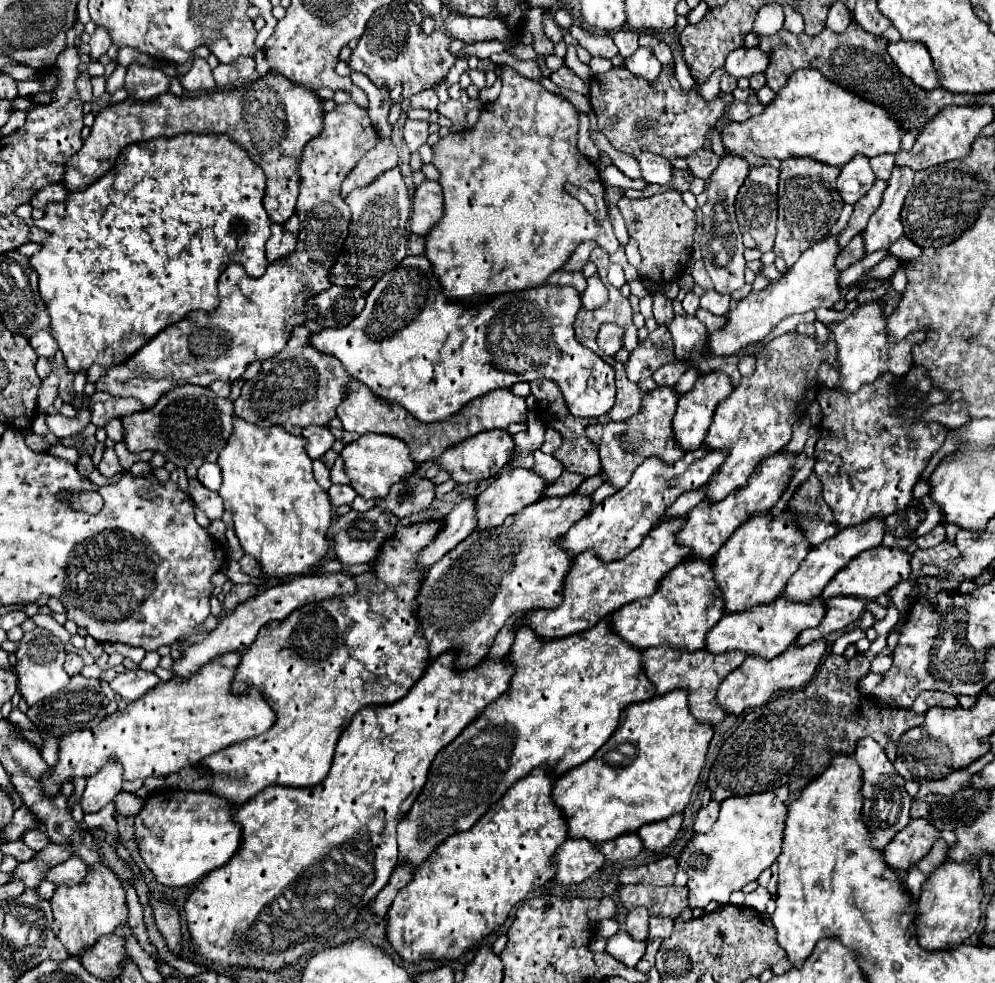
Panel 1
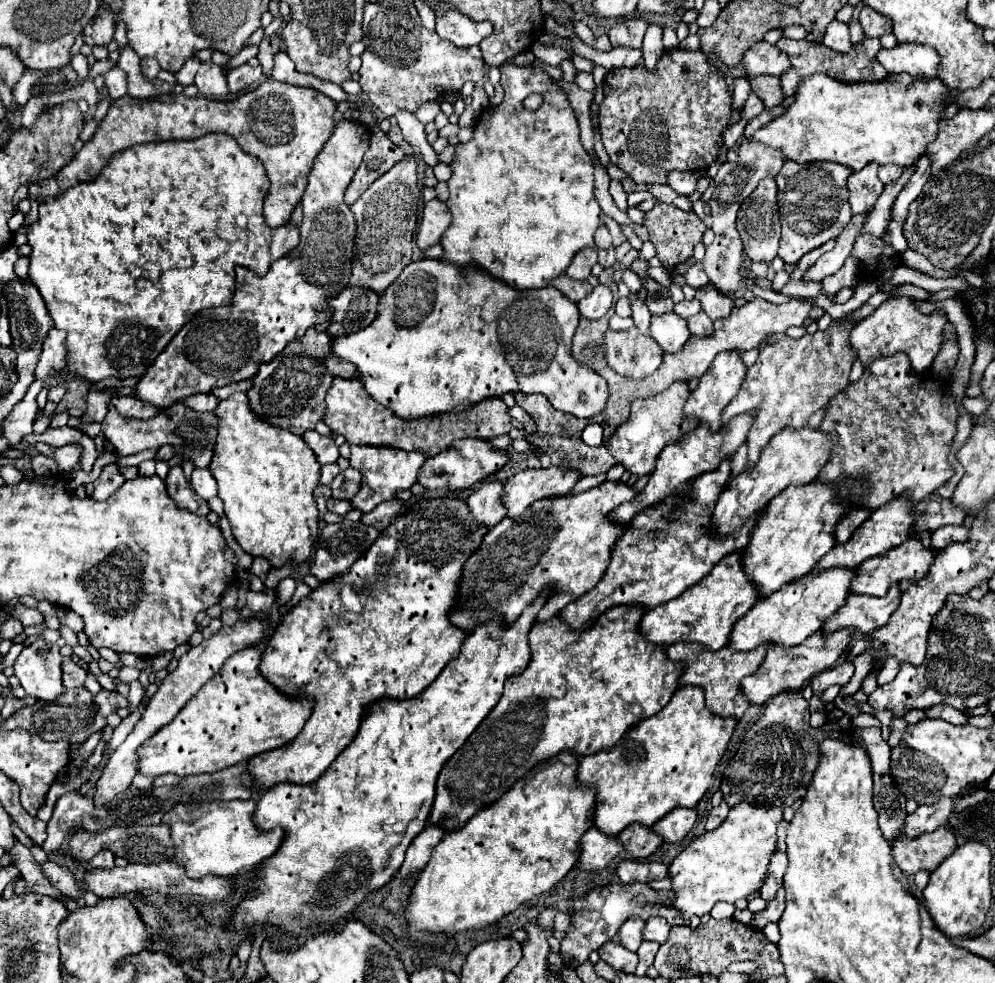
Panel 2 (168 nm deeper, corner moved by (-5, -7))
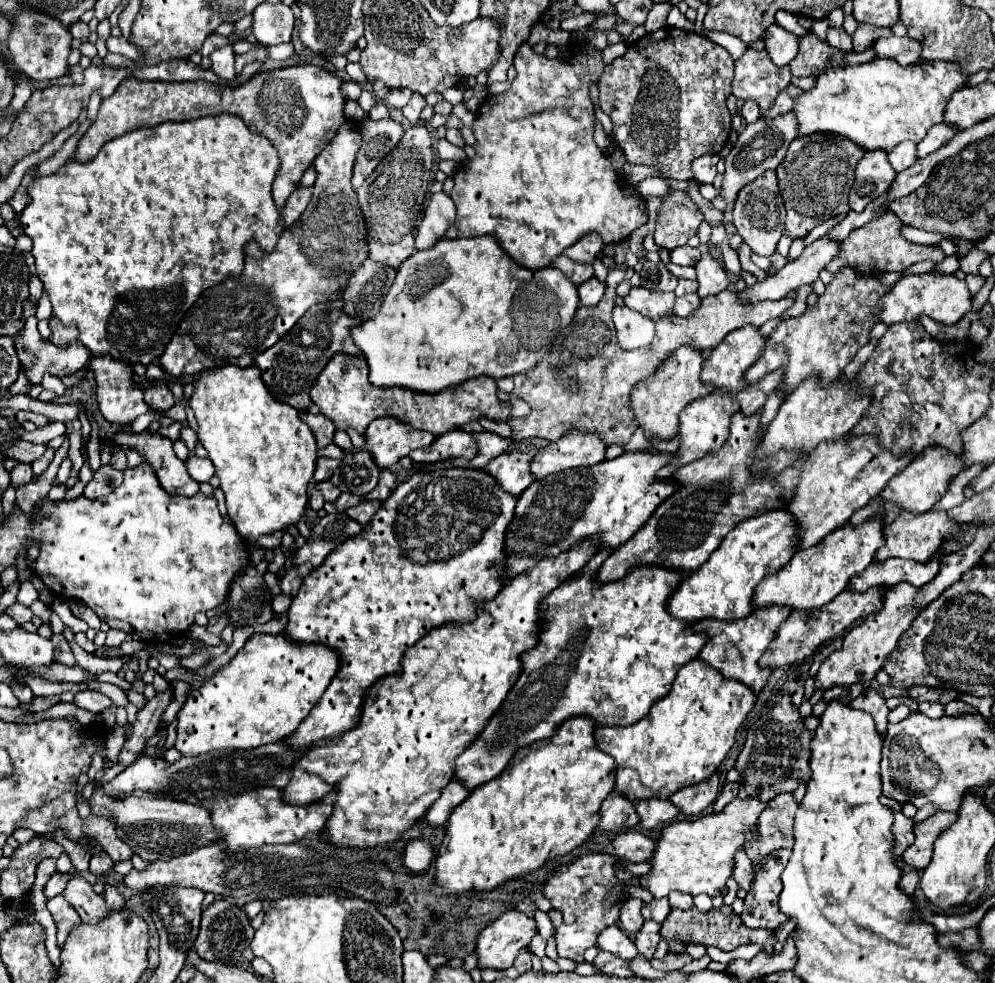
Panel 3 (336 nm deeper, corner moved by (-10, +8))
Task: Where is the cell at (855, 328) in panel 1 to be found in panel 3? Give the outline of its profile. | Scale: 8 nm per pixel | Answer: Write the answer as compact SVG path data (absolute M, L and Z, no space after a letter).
M909 274L903 276L883 298L883 310L877 316L885 324L897 324L897 322L915 322L919 320L921 314L927 314L935 322L941 324L957 324L969 310L971 310L971 300L973 296L967 290L965 280L959 280L957 276L947 276L947 274Z

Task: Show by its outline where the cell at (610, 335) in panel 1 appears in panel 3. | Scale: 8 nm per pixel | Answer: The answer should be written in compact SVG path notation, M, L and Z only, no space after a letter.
M627 306L613 308L613 324L615 324L617 338L623 350L649 346L653 340L653 332L655 332L653 320L641 316L639 312L629 310Z

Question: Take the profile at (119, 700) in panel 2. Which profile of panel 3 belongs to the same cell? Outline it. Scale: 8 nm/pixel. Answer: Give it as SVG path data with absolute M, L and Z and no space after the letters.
M81 690L81 692L75 694L75 704L77 704L79 708L85 708L85 710L89 710L89 712L99 714L99 712L103 712L107 706L111 706L111 700L109 700L105 694L101 694L101 692Z

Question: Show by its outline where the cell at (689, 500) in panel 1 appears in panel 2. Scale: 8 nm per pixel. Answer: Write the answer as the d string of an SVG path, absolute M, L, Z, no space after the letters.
M742 445L736 453L734 453L734 457L732 457L732 473L730 473L730 479L728 479L728 483L726 483L726 487L732 483L732 479L736 479L734 475L740 475L744 469L746 469L746 445Z

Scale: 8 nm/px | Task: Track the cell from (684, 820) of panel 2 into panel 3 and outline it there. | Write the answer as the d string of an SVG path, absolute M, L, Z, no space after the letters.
M715 772L709 780L677 790L671 800L685 816L699 816L719 794L719 774Z

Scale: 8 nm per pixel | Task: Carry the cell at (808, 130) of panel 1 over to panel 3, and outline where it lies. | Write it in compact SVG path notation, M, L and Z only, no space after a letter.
M879 58L859 66L847 68L827 68L819 74L815 88L803 92L795 102L795 116L799 120L799 134L815 134L815 132L833 132L841 134L865 150L885 150L889 152L903 140L921 142L927 130L939 122L943 122L945 106L955 90L965 86L969 76L961 72L959 64L953 62L921 62L913 66L899 66L895 60Z

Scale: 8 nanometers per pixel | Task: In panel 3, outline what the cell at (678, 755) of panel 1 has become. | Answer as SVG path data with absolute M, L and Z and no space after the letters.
M695 658L679 668L679 674L673 682L671 692L653 704L649 714L631 726L601 726L597 732L597 746L615 758L617 762L617 778L615 790L625 794L629 800L645 800L645 798L669 798L683 786L697 784L709 778L719 764L725 760L727 752L735 742L737 728L743 724L747 714L753 710L757 696L749 686L739 680L723 678L715 668Z

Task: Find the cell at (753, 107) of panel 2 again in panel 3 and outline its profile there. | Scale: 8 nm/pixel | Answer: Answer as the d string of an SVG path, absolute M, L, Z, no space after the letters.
M745 102L743 108L741 108L741 116L743 116L743 120L747 124L757 122L759 120L759 108L757 108L757 104L755 102Z

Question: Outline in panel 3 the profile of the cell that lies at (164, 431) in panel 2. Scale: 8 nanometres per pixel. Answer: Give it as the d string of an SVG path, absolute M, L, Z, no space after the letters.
M97 356L97 358L91 358L89 368L95 374L97 404L99 404L99 410L105 420L115 422L115 424L131 424L137 416L149 412L149 406L143 402L141 390L135 388L135 380L131 378L133 366L129 366L121 360L113 360L111 356Z

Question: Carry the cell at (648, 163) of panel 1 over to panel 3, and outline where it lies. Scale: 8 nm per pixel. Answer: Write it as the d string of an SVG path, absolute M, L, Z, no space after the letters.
M707 154L707 156L701 156L701 158L693 160L695 180L699 180L701 184L713 184L713 180L717 176L717 168L715 168L717 160L719 160L717 154Z

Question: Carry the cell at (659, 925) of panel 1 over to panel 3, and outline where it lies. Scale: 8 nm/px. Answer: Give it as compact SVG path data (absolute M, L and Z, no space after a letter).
M667 898L651 900L651 902L643 904L643 918L647 918L647 920L655 920L655 922L659 922L659 924L667 918L669 912L671 912L671 906L669 906Z

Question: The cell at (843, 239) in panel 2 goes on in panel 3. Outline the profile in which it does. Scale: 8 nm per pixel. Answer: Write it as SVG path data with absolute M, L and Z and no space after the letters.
M819 238L813 244L805 246L803 254L797 260L787 262L781 270L777 270L777 274L759 280L753 286L747 286L743 292L737 292L737 296L743 300L743 304L787 298L791 290L815 282L819 278L819 272L829 264L829 260L837 256L837 250L839 250L837 242Z

